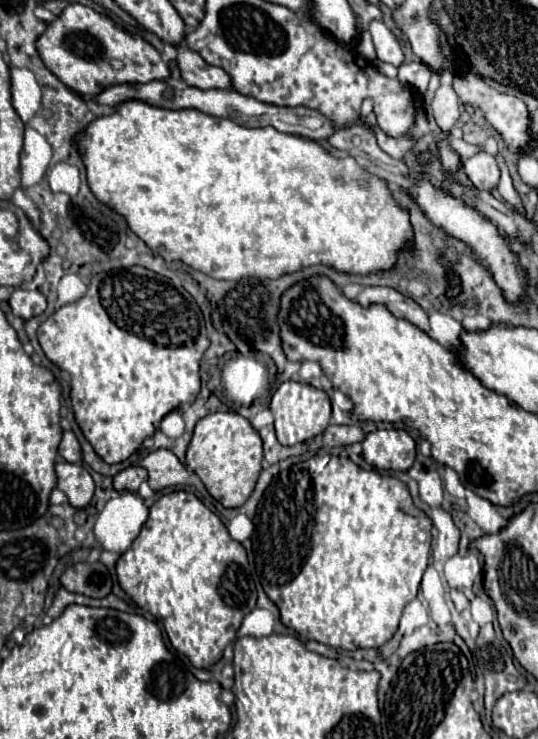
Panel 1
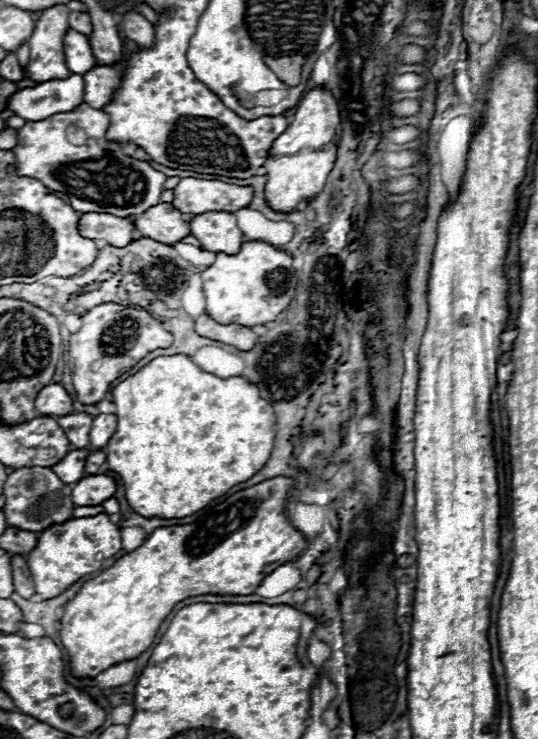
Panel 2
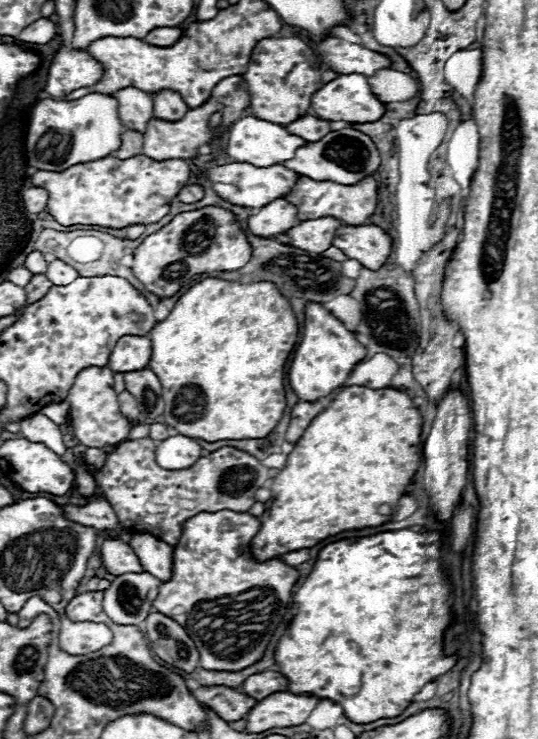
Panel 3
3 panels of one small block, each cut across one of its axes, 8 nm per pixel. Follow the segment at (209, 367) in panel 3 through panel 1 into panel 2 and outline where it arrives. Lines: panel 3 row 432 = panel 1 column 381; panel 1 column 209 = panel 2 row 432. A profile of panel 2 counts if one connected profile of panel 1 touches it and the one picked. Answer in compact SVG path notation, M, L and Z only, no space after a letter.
M186 354L154 358L134 376L120 382L112 390L112 398L118 426L104 448L106 462L124 482L124 496L130 508L144 518L186 518L202 510L210 500L220 498L232 486L262 470L276 438L274 410L254 384L244 378L222 380L208 374Z

